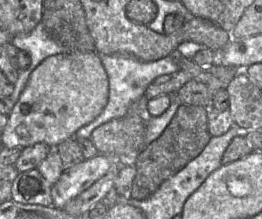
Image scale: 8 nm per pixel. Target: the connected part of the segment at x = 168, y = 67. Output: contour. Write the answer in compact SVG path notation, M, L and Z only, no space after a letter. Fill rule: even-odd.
M98 54L109 80L108 102L102 113L92 122L79 128L75 134L77 138L90 138L94 129L113 119L126 116L129 109L142 97L145 96L147 87L159 76L178 72L179 64L174 56L167 56L157 61L140 61L134 57L122 54Z

